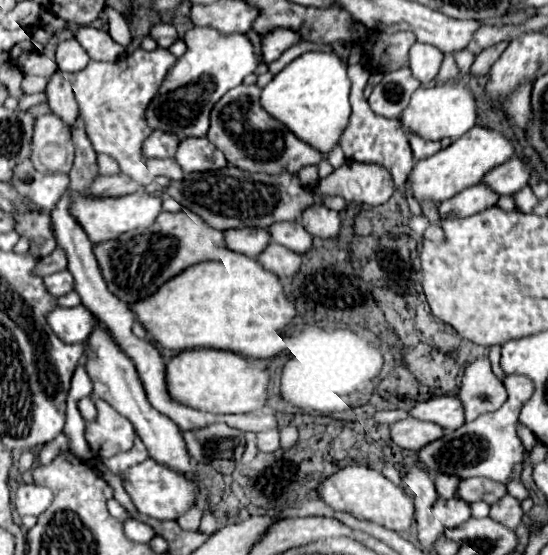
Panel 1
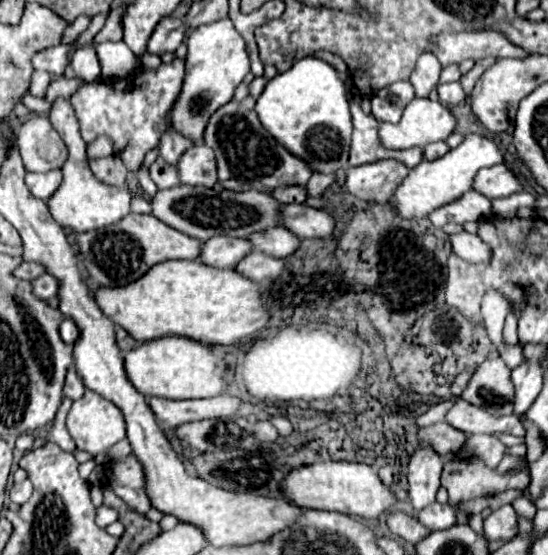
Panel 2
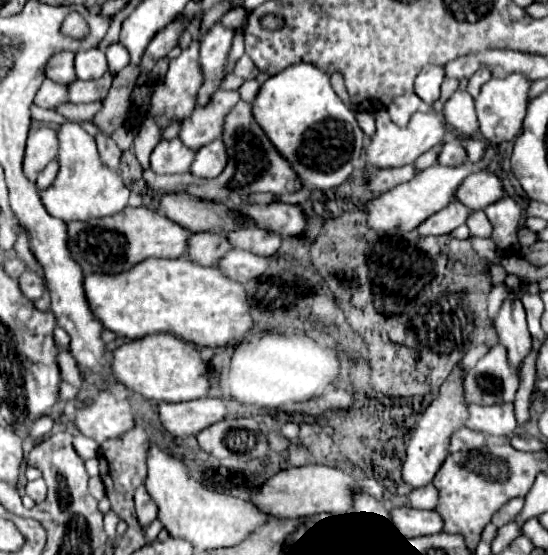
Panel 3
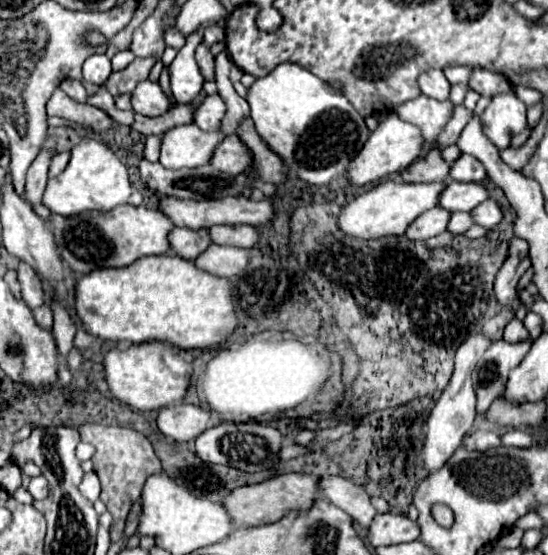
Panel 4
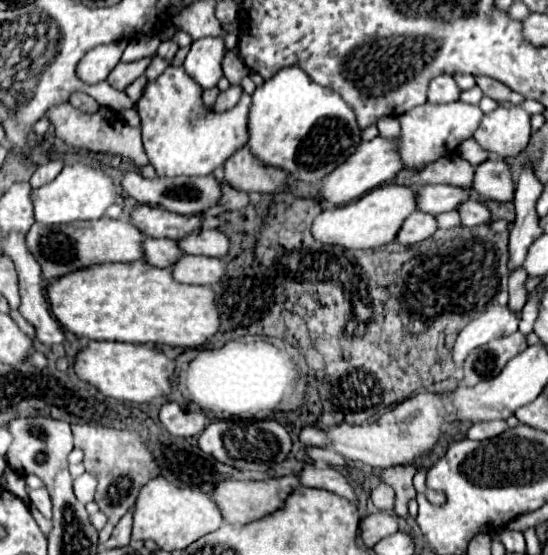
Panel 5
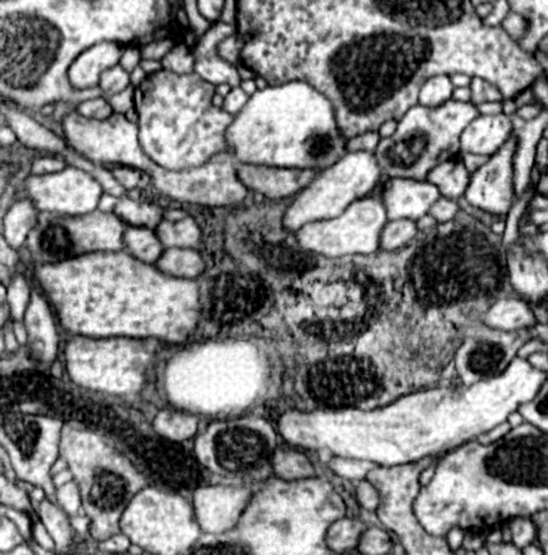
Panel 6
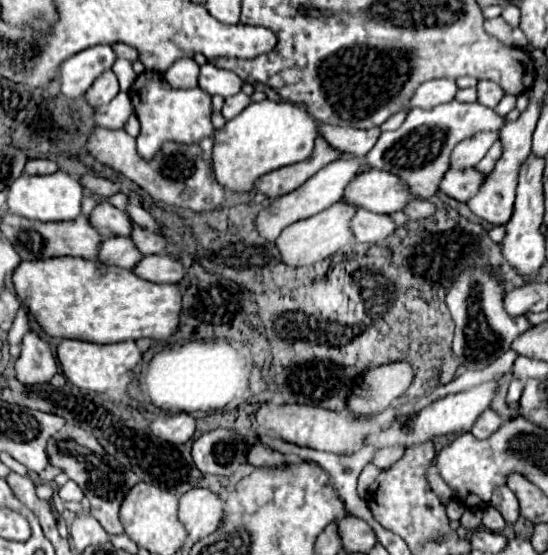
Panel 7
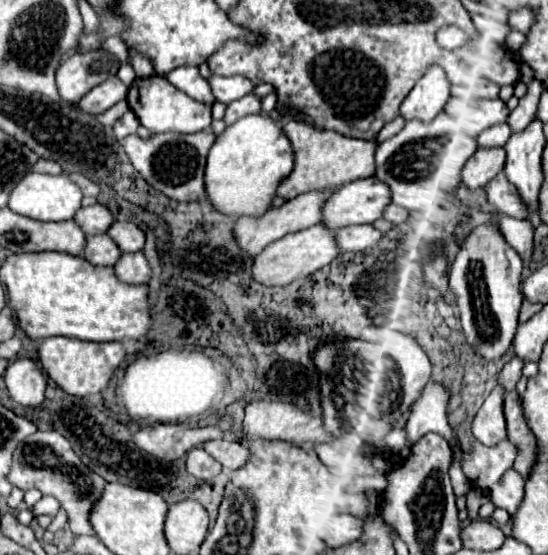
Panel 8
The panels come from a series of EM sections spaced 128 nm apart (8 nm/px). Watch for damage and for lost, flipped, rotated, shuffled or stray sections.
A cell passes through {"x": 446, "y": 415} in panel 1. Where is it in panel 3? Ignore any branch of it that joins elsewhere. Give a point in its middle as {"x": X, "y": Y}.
{"x": 499, "y": 421}

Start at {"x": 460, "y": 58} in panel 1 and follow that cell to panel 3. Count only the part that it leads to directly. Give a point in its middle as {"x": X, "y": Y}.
{"x": 449, "y": 87}

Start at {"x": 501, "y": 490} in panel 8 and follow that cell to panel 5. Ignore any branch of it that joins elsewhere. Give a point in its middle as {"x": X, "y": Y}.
{"x": 514, "y": 541}

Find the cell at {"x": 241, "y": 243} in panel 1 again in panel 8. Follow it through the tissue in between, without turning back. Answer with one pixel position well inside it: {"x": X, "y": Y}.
{"x": 101, "y": 251}

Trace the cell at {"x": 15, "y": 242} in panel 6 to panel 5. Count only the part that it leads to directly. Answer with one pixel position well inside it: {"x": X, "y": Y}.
{"x": 15, "y": 214}

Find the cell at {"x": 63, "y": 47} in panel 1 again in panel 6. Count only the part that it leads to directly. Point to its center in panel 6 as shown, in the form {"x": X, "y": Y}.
{"x": 85, "y": 71}

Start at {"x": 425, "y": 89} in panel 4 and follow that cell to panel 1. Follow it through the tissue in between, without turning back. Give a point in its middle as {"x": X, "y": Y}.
{"x": 425, "y": 60}

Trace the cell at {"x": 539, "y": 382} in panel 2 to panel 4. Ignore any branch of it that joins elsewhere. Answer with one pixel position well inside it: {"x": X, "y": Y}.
{"x": 517, "y": 262}

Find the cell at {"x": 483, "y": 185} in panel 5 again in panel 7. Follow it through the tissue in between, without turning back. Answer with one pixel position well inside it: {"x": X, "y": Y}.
{"x": 495, "y": 202}

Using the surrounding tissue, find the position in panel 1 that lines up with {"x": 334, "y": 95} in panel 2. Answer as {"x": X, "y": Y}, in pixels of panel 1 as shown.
{"x": 332, "y": 89}

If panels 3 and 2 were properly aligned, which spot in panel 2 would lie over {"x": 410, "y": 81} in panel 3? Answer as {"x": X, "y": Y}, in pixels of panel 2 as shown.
{"x": 407, "y": 77}

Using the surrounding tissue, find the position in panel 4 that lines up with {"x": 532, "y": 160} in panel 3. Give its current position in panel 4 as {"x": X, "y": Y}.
{"x": 533, "y": 162}

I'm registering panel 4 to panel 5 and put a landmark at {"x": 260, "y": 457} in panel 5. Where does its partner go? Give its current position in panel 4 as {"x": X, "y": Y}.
{"x": 253, "y": 461}

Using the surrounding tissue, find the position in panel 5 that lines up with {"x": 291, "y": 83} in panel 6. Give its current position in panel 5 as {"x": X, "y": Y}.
{"x": 292, "y": 81}

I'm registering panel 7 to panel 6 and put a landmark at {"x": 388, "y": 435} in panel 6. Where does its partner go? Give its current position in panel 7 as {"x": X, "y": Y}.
{"x": 386, "y": 434}

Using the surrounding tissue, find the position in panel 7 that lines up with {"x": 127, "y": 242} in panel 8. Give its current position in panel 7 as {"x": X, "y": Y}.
{"x": 126, "y": 244}

